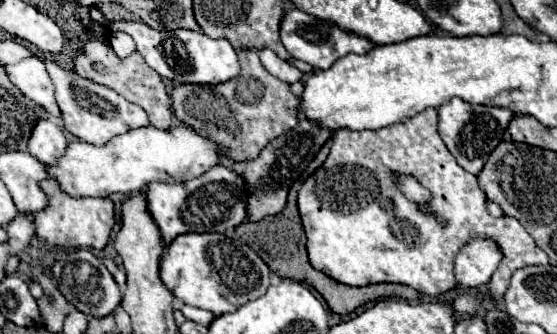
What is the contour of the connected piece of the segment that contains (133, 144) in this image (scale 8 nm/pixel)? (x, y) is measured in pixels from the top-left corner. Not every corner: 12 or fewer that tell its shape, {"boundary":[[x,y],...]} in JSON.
{"boundary":[[186,125],[102,147],[72,141],[46,173],[70,197],[182,183],[220,161]]}

